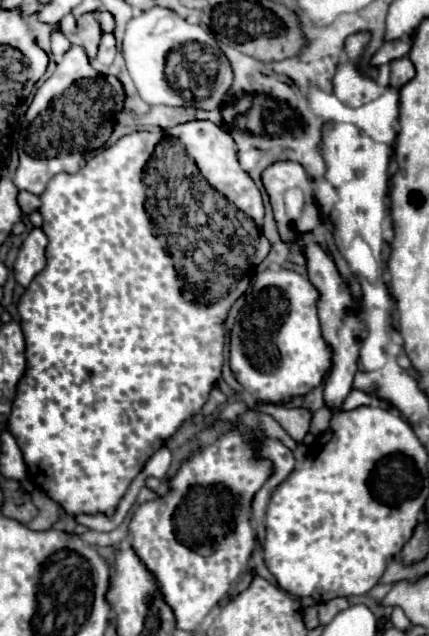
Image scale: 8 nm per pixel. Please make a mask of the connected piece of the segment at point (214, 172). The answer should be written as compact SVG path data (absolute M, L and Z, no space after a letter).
M192 120L192 122L170 128L170 136L180 138L180 142L188 150L188 156L192 156L194 162L198 164L202 176L220 194L224 194L228 202L236 204L242 212L246 212L256 222L256 226L262 226L262 216L264 216L264 212L262 212L262 194L260 194L258 186L254 184L254 180L240 168L238 158L236 158L236 144L224 128L220 128L220 126L216 126L214 122L208 122L208 120Z

